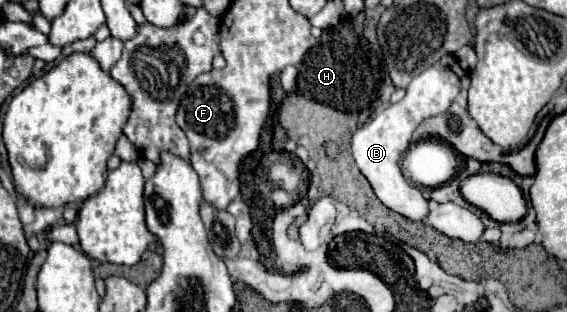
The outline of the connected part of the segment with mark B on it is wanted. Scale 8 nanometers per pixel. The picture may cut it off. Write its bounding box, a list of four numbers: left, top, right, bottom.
[352,55,466,221]

